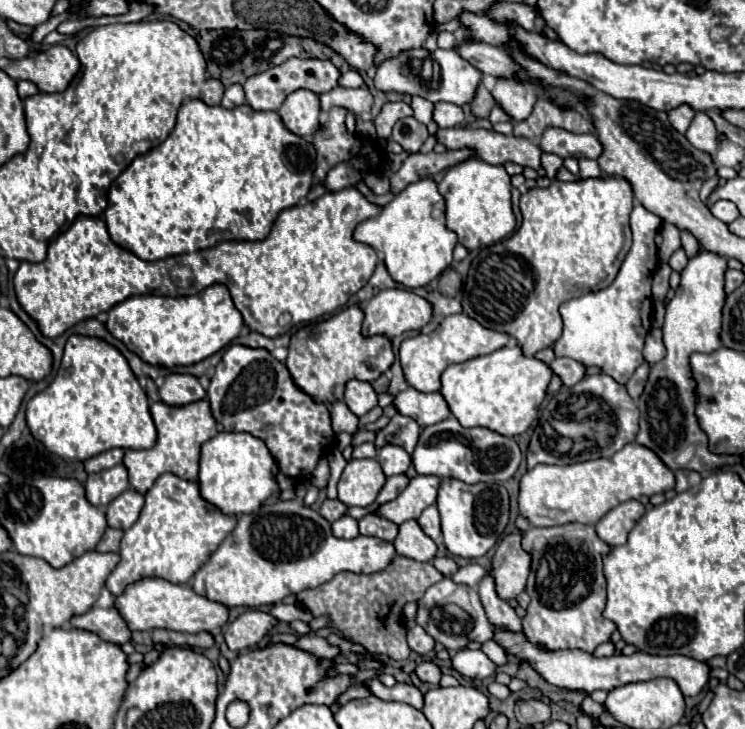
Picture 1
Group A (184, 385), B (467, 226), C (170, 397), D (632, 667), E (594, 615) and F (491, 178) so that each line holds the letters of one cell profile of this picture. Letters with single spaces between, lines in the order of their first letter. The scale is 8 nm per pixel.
A C
B F
D
E

